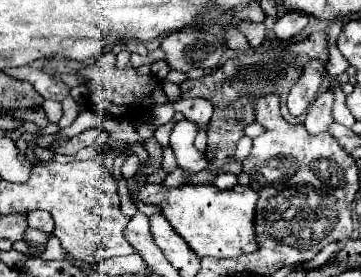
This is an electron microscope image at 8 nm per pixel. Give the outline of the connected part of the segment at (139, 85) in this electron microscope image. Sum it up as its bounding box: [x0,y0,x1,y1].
[77,53,167,117]

